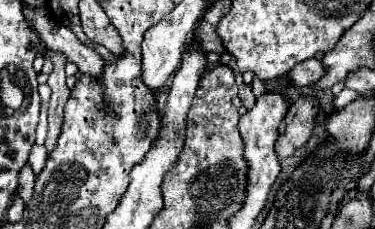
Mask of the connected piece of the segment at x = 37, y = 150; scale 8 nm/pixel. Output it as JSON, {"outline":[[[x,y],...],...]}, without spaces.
{"outline":[[[36,143],[36,145],[32,147],[30,159],[28,159],[28,163],[30,163],[30,167],[32,167],[32,171],[34,171],[34,173],[40,173],[40,171],[42,171],[46,157],[48,157],[48,151],[46,151],[46,147]]]}

